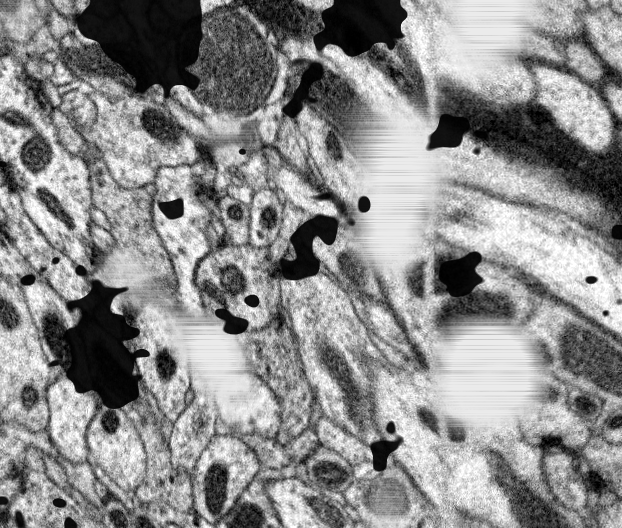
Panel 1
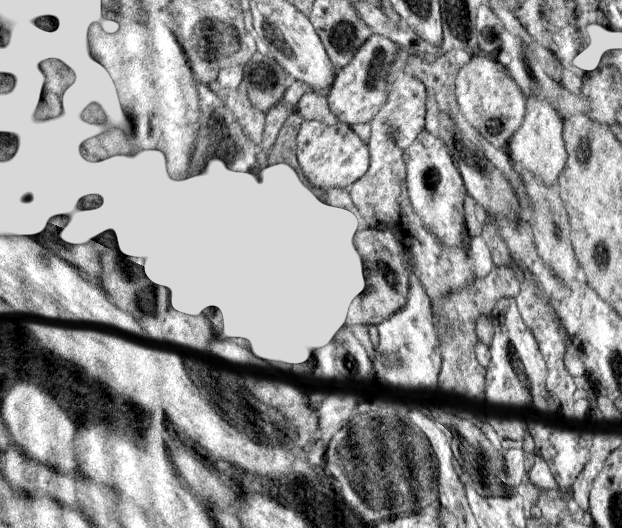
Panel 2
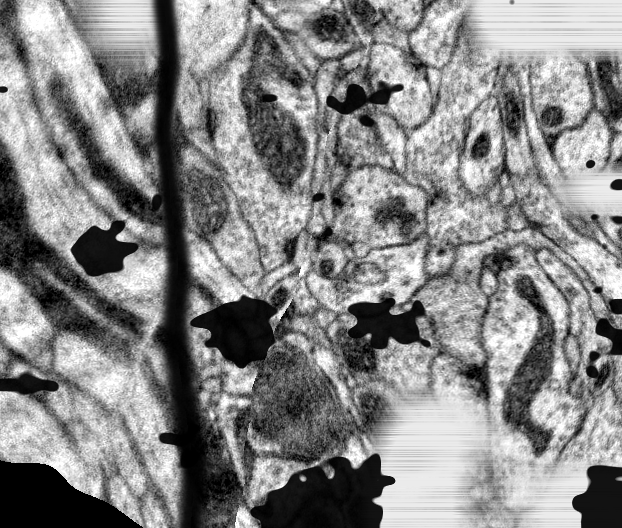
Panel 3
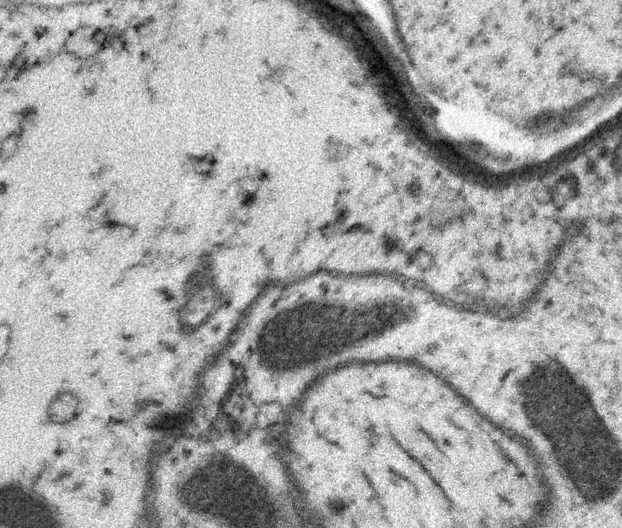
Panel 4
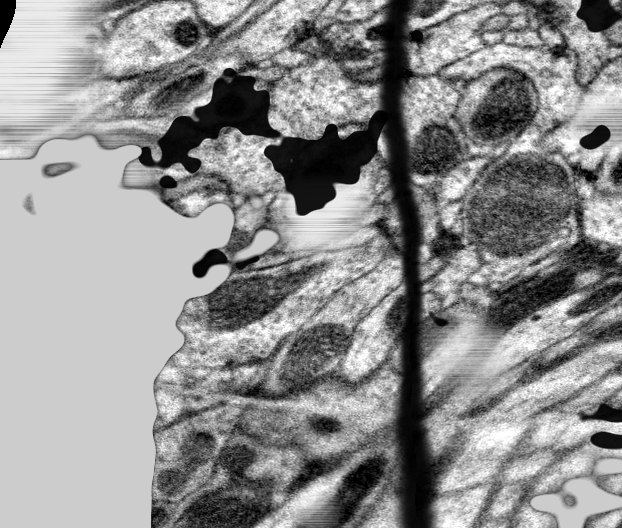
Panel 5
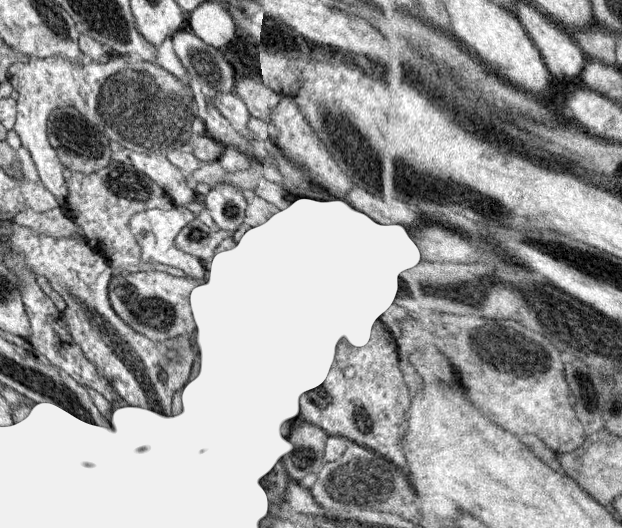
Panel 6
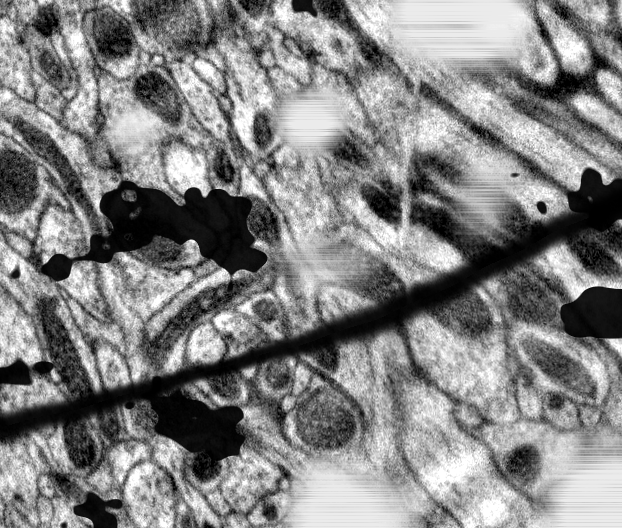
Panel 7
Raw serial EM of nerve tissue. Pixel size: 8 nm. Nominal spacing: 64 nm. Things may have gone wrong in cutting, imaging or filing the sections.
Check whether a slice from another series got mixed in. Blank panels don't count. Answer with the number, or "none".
4

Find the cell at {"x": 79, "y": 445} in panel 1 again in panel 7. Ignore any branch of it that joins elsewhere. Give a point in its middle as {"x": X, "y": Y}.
{"x": 7, "y": 336}

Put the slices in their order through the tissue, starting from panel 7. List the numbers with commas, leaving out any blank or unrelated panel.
7, 6, 5, 3, 2, 1

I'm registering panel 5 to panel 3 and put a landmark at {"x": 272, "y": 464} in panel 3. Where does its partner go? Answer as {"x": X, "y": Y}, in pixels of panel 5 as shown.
{"x": 591, "y": 223}

